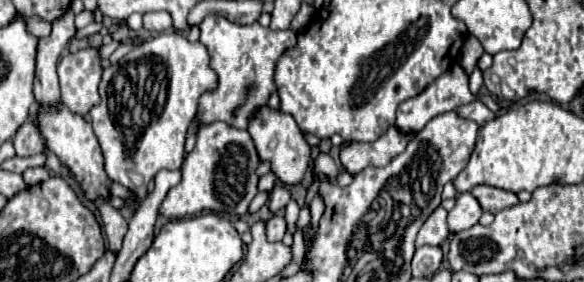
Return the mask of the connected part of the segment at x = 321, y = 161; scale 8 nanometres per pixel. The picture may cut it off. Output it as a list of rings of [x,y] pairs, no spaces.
[[[319,152],[319,156],[313,160],[313,176],[317,174],[327,174],[327,176],[337,176],[337,166],[333,162],[333,158],[325,152]]]

